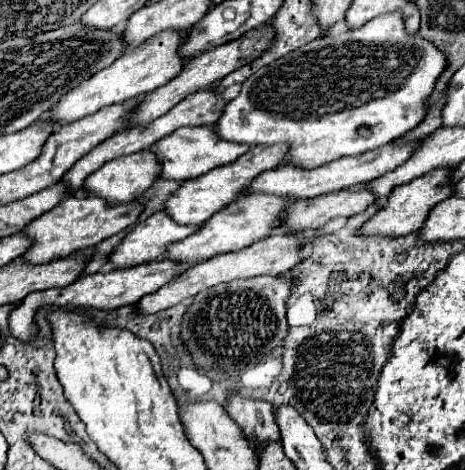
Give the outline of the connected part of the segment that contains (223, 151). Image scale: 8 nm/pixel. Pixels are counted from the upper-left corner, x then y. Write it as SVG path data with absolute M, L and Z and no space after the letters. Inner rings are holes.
M186 126L186 128L172 132L170 136L158 140L152 146L158 160L162 162L162 178L170 178L170 180L198 178L198 176L206 174L208 170L236 162L248 148L250 148L248 144L236 144L236 142L220 140L220 136L216 136L214 126L196 126L196 128Z

